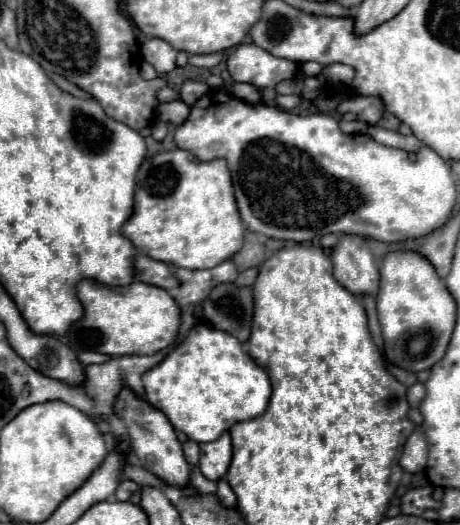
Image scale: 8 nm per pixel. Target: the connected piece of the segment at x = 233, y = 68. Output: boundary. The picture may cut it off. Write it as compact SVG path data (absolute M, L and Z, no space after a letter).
M240 44L228 56L228 72L236 82L248 82L258 88L274 88L278 82L294 78L298 64L284 58L274 58L254 44Z

